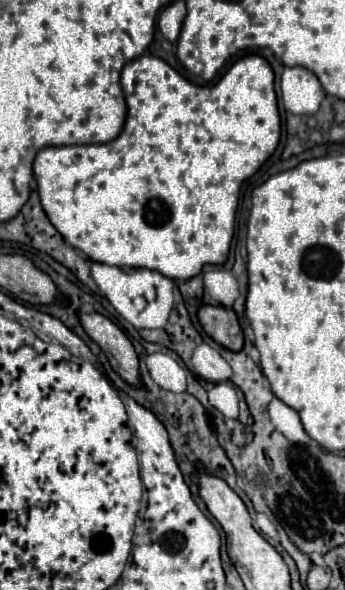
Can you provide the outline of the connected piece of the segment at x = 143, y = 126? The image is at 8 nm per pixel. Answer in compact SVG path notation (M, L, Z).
M139 56L125 64L121 72L121 86L127 100L127 120L121 134L105 144L87 144L87 146L47 146L43 148L33 162L33 176L37 180L37 192L41 206L55 226L55 230L67 240L73 248L87 254L93 262L125 268L149 268L171 280L189 280L201 272L205 264L223 264L229 254L231 238L235 228L235 210L239 200L241 182L259 170L259 166L275 152L281 138L281 118L275 96L275 76L269 62L261 56L245 56L237 60L227 74L213 86L197 86L179 76L167 62L155 56Z

